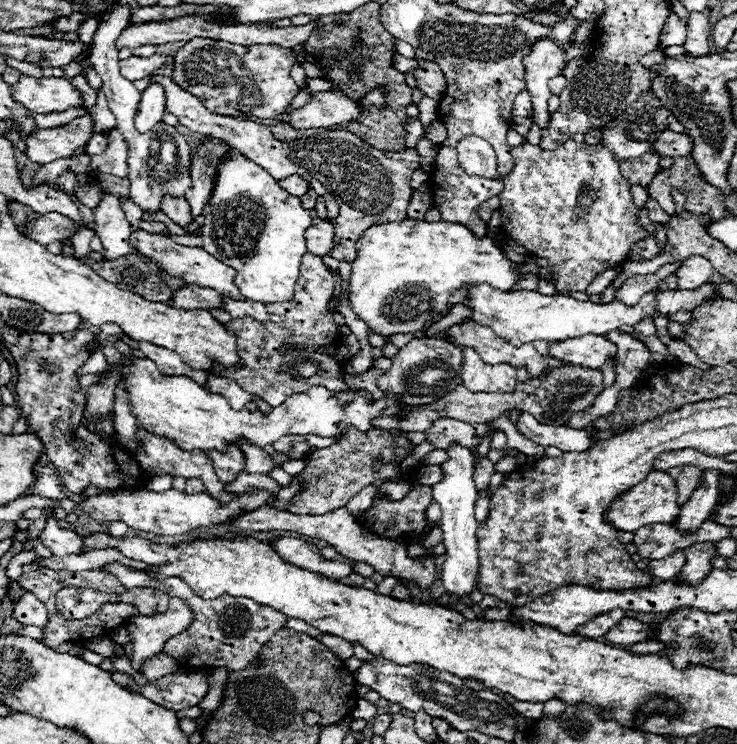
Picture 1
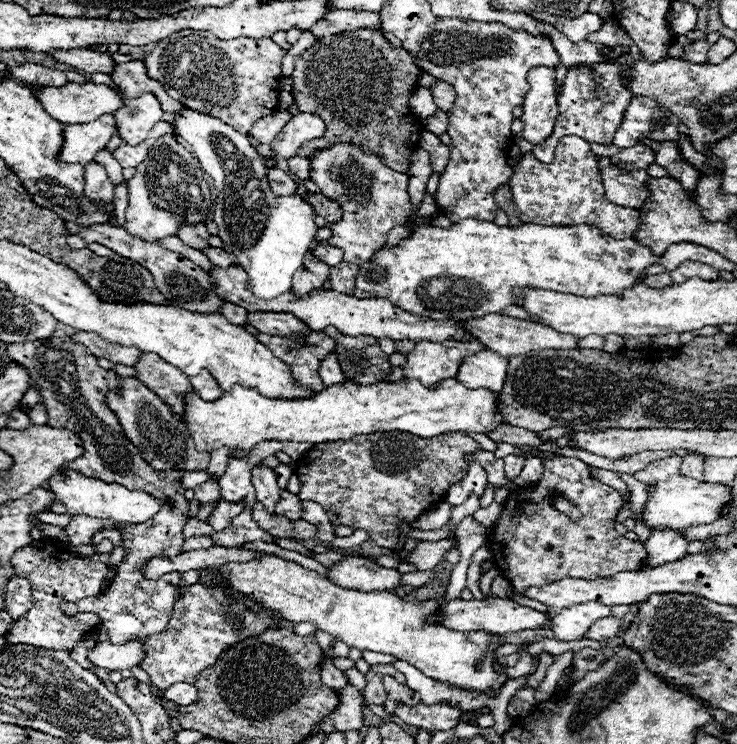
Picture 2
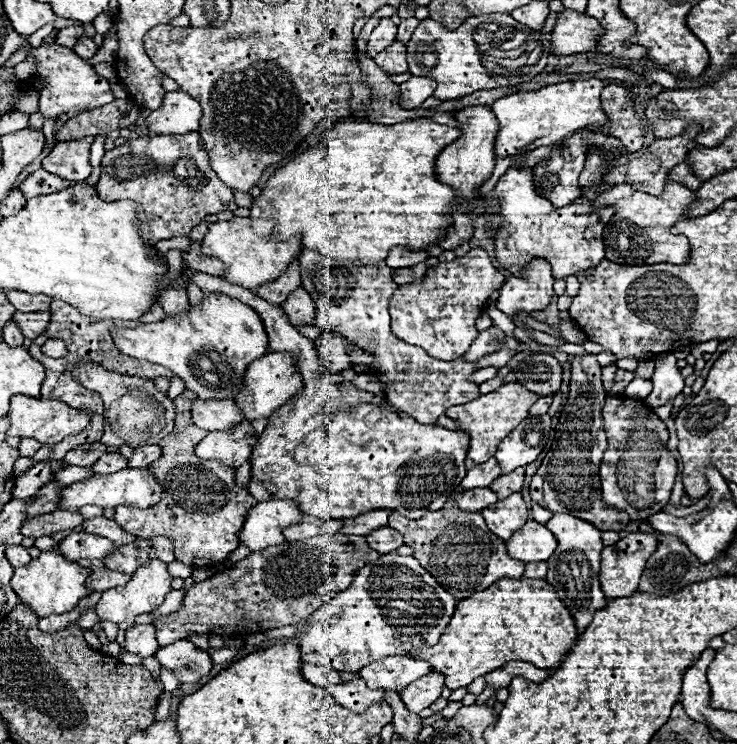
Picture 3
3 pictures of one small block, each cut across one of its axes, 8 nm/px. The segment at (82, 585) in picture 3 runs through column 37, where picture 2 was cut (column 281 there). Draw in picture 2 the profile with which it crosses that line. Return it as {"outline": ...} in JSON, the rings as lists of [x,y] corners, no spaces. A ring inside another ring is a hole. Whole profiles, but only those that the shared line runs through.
{"outline":[[[470,516],[464,518],[458,524],[458,528],[456,528],[456,540],[458,540],[458,550],[462,554],[462,560],[454,566],[452,576],[450,576],[450,584],[446,588],[446,594],[438,602],[430,600],[430,602],[424,602],[424,604],[412,604],[412,602],[400,600],[392,592],[360,592],[360,590],[348,590],[348,588],[342,588],[342,586],[332,584],[328,578],[320,576],[314,570],[302,568],[296,562],[286,562],[286,560],[282,560],[282,558],[274,556],[274,554],[268,554],[262,560],[250,560],[246,564],[242,564],[242,562],[240,564],[228,564],[220,574],[224,574],[224,580],[228,580],[228,584],[230,584],[230,588],[234,592],[246,594],[248,598],[254,598],[256,602],[262,602],[264,608],[270,608],[270,610],[278,612],[286,620],[292,620],[292,622],[312,622],[320,630],[332,634],[334,638],[346,642],[348,646],[354,646],[358,650],[372,650],[372,652],[382,652],[382,654],[396,656],[398,660],[404,660],[404,662],[412,664],[414,668],[418,668],[424,676],[430,676],[430,678],[440,680],[440,682],[450,682],[450,684],[454,684],[458,688],[484,692],[488,688],[498,688],[506,678],[518,678],[518,676],[524,676],[524,674],[532,674],[536,670],[536,666],[538,666],[538,660],[532,662],[534,658],[530,654],[520,652],[518,664],[512,666],[512,668],[508,668],[506,670],[508,674],[498,676],[496,670],[494,670],[494,658],[492,658],[492,650],[502,644],[502,642],[498,642],[498,638],[490,640],[490,636],[486,632],[458,632],[458,630],[444,628],[442,624],[428,624],[426,622],[426,616],[430,612],[434,612],[440,604],[458,598],[460,592],[466,588],[466,568],[468,568],[468,562],[470,562],[472,554],[486,542],[484,536],[482,536],[482,532],[484,532],[484,526],[480,522],[476,522],[474,518],[470,518]],[[476,660],[482,660],[482,668],[480,670],[476,670],[476,666],[474,666]]]}

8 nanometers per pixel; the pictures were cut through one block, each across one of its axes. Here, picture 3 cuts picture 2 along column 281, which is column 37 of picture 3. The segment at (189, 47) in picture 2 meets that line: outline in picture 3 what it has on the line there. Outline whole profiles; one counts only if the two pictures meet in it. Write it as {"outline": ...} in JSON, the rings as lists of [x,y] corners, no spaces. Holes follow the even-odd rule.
{"outline":[[[58,30],[52,32],[52,38],[54,38],[52,44],[28,48],[28,54],[26,54],[26,58],[36,60],[34,76],[44,82],[44,86],[40,88],[40,114],[44,118],[56,118],[62,114],[74,114],[74,112],[82,112],[82,110],[90,110],[90,108],[106,106],[106,104],[114,102],[108,80],[98,76],[96,70],[88,64],[88,60],[76,56],[72,48],[58,46],[56,34],[58,34]]]}

